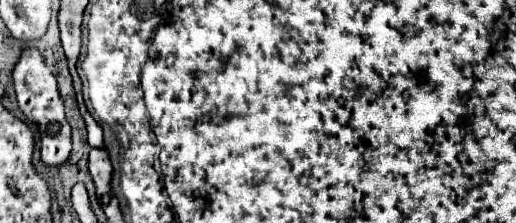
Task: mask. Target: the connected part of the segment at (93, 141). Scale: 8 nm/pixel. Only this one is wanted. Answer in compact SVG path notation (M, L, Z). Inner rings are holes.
M82 112L82 118L86 122L86 130L88 130L88 144L92 148L104 148L102 144L102 128L100 124L90 116L90 112Z

